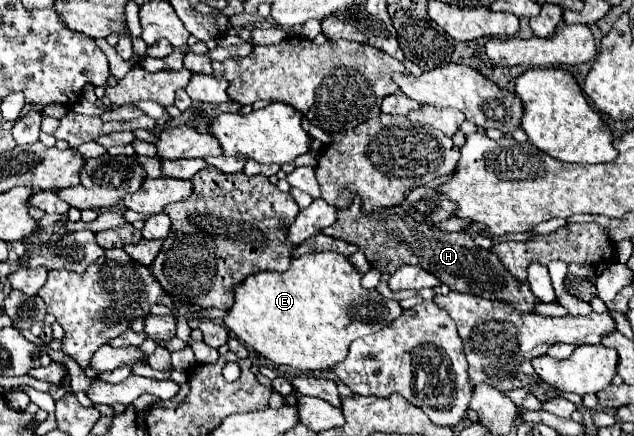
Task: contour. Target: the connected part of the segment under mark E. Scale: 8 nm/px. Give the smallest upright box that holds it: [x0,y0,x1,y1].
[222,252,402,372]

